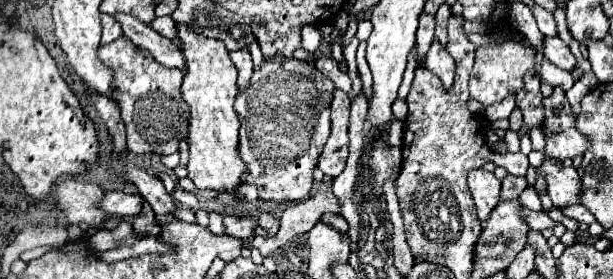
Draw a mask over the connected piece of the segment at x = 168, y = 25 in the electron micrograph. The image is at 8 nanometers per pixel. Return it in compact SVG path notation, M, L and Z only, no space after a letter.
M155 17L155 23L151 23L151 27L159 33L163 33L167 39L175 41L177 45L181 45L181 39L177 37L177 23L173 21L173 17Z

